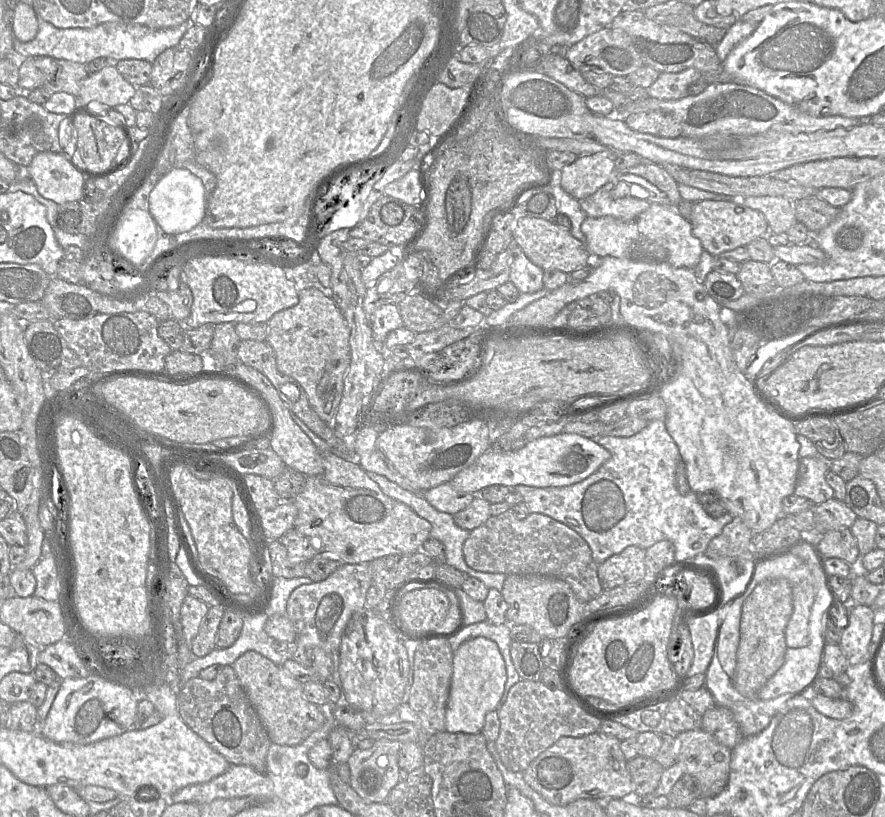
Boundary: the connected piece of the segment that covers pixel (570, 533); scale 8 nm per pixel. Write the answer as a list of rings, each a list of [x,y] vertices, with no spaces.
[[[511,507],[500,515],[490,516],[485,523],[470,531],[463,545],[463,557],[470,568],[480,572],[538,575],[562,580],[570,586],[575,597],[583,603],[596,598],[603,591],[598,579],[598,565],[593,560],[586,541],[565,524],[540,513],[530,513],[526,518],[519,520]]]

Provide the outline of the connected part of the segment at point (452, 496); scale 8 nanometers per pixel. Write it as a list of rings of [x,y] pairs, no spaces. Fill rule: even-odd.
[[[446,482],[423,492],[423,497],[438,511],[455,515],[470,505],[474,494],[456,489]]]

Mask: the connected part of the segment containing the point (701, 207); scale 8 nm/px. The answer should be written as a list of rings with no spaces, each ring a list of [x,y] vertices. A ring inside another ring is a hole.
[[[702,200],[693,203],[690,219],[692,233],[703,247],[714,257],[721,253],[746,247],[758,238],[766,237],[769,233],[768,223],[763,214],[742,204],[741,200]]]

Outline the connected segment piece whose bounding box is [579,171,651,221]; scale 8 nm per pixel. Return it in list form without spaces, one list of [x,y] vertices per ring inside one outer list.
[[[615,171],[614,177],[608,183],[591,196],[579,200],[581,208],[588,217],[612,216],[621,221],[632,221],[649,208],[651,204],[649,202],[650,192],[636,183],[628,182],[627,176],[622,174],[616,174]]]

